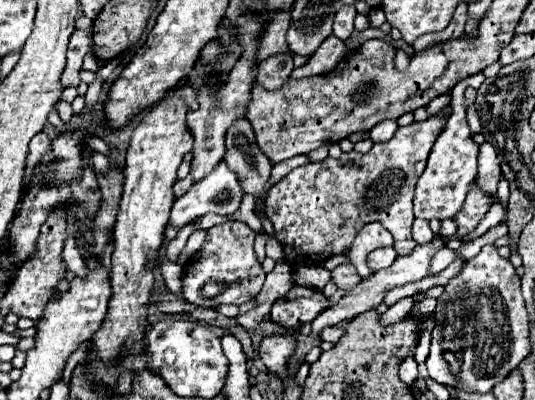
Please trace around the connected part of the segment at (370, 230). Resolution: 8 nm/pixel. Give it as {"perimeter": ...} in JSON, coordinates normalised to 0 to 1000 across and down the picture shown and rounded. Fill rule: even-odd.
{"perimeter":[[[701,555],[686,560],[660,600],[656,620],[649,625],[649,640],[677,698],[688,695],[693,685],[684,658],[686,635],[716,615],[735,615],[735,590],[720,570],[712,570],[712,560]]]}

